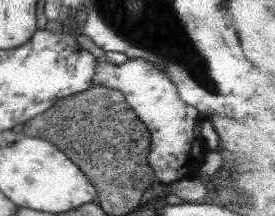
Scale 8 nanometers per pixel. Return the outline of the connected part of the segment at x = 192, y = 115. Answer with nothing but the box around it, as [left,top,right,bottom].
[92,56,206,185]

